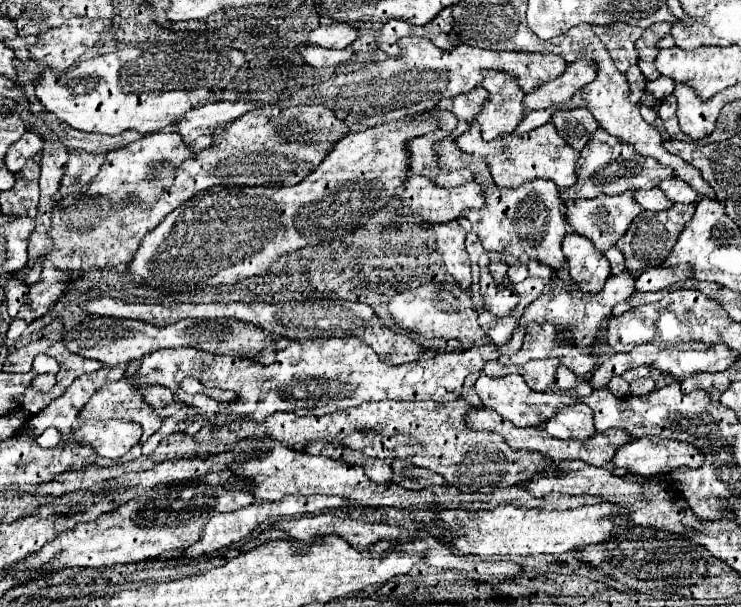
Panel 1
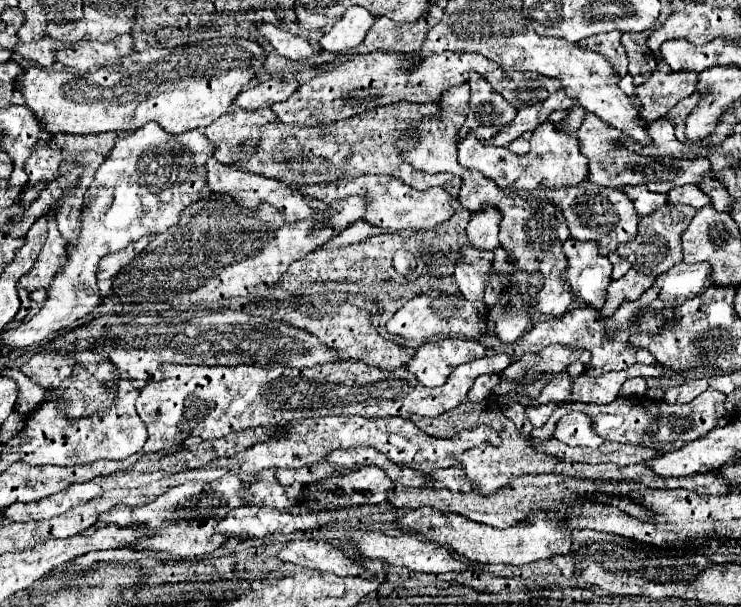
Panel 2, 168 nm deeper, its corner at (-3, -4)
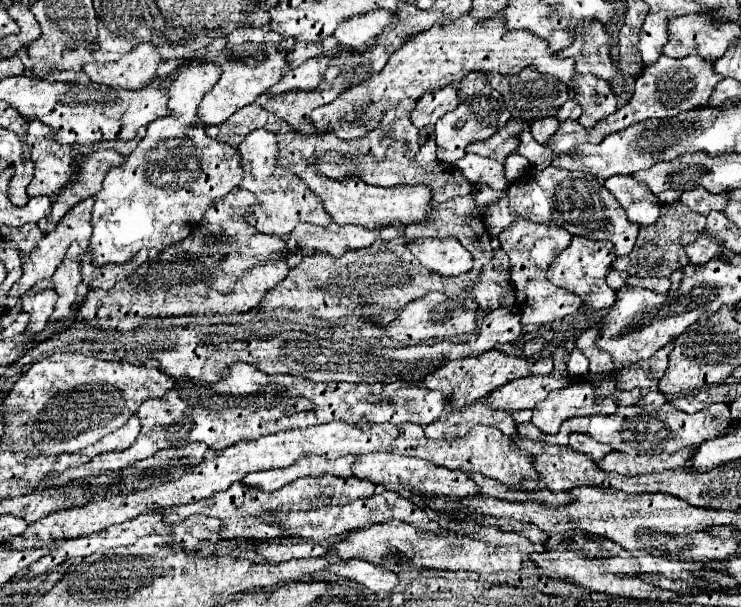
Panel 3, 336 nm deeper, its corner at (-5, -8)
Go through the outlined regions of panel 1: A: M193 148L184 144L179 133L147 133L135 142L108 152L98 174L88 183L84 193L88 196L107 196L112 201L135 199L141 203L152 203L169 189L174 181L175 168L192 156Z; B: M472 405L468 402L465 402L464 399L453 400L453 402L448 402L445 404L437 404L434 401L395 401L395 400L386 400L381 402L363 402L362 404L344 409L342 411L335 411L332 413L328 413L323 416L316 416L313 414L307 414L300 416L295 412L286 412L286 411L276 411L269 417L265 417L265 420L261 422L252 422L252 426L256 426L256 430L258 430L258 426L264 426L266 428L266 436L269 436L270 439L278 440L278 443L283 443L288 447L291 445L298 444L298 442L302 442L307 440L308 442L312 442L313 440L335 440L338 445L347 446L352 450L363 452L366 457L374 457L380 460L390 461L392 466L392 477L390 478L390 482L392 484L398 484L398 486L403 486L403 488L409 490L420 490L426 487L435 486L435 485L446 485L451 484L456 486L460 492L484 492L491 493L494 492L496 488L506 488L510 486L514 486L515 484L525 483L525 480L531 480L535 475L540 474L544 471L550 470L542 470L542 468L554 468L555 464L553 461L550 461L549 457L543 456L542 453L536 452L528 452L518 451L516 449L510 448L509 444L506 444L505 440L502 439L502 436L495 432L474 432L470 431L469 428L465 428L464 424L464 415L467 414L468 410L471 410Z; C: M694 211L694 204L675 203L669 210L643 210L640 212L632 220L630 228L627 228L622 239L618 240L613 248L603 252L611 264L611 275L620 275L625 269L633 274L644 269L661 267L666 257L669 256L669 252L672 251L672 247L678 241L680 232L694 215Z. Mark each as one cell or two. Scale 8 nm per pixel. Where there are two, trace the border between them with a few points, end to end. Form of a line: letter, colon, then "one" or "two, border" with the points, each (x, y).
A: one
B: two, border (389, 460), (396, 457), (409, 459), (415, 465), (439, 473), (447, 483)
C: two, border (615, 245), (624, 256), (625, 268)

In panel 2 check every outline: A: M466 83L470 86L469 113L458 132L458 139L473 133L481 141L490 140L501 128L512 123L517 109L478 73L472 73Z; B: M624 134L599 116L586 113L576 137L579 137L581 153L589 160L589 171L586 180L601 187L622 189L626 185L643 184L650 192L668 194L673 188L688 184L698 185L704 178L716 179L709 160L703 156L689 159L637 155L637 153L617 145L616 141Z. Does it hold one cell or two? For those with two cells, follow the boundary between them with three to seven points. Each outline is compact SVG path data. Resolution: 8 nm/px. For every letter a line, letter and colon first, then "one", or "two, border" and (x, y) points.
A: one
B: one

